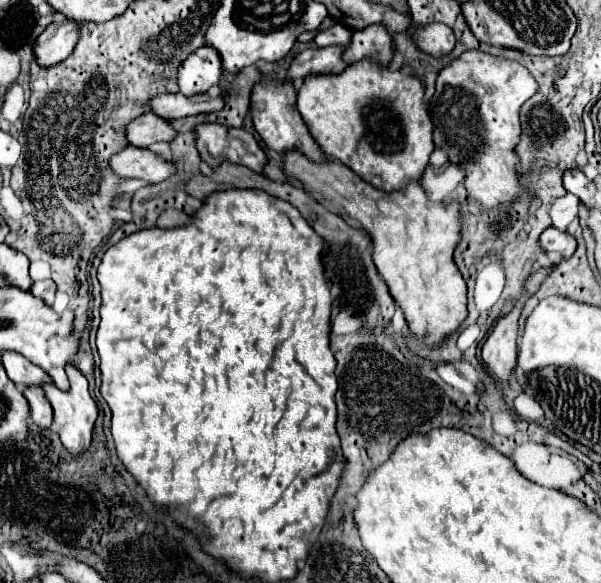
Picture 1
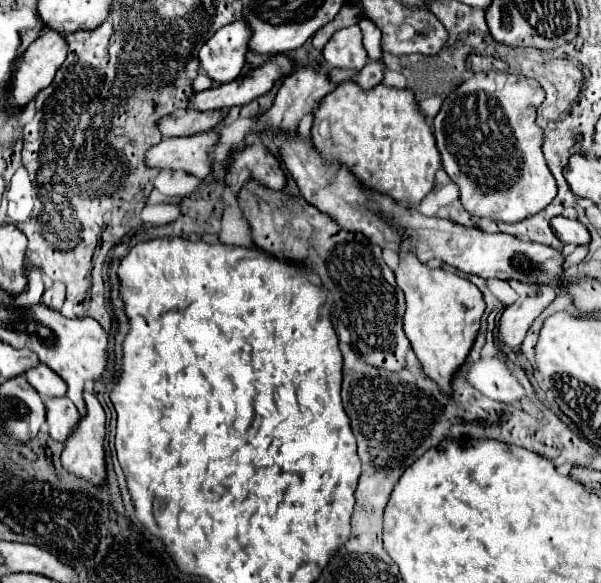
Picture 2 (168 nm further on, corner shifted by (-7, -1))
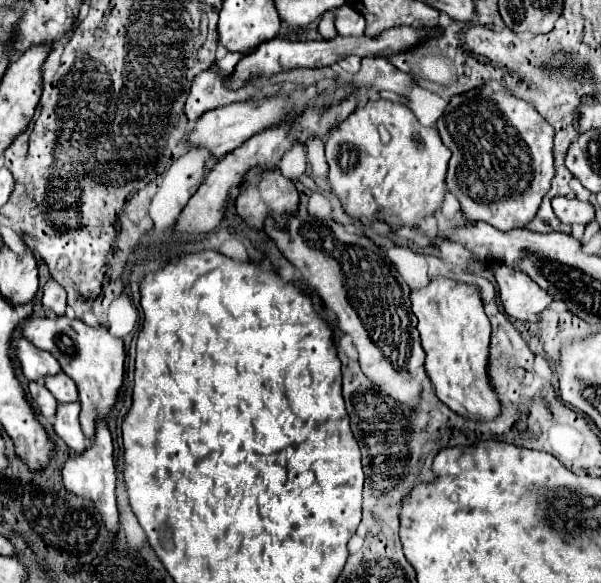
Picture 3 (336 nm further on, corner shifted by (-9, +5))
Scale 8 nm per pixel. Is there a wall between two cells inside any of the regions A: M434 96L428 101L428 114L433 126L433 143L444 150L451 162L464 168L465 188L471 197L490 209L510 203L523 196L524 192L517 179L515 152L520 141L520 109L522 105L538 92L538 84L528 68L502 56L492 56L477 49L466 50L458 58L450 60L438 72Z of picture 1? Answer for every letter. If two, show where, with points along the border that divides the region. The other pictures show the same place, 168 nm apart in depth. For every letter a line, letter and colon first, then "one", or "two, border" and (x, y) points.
A: one

